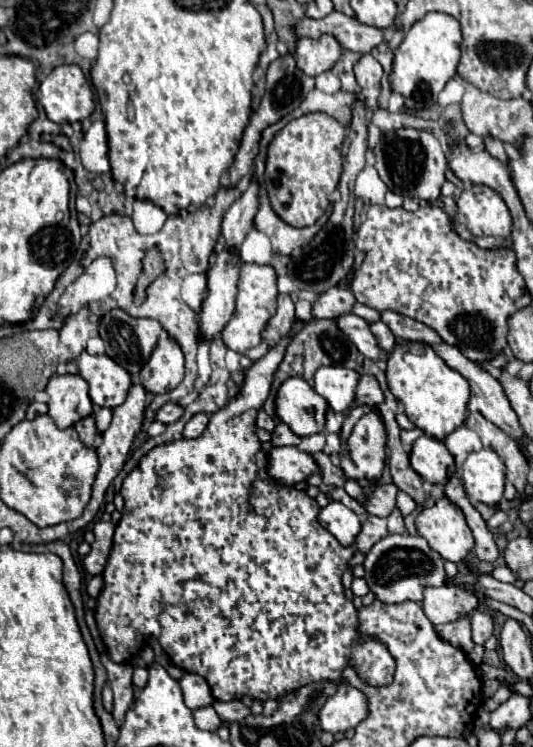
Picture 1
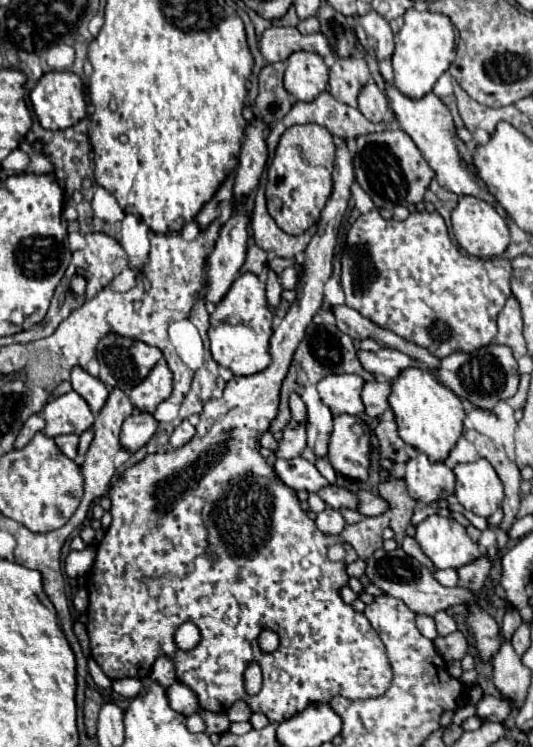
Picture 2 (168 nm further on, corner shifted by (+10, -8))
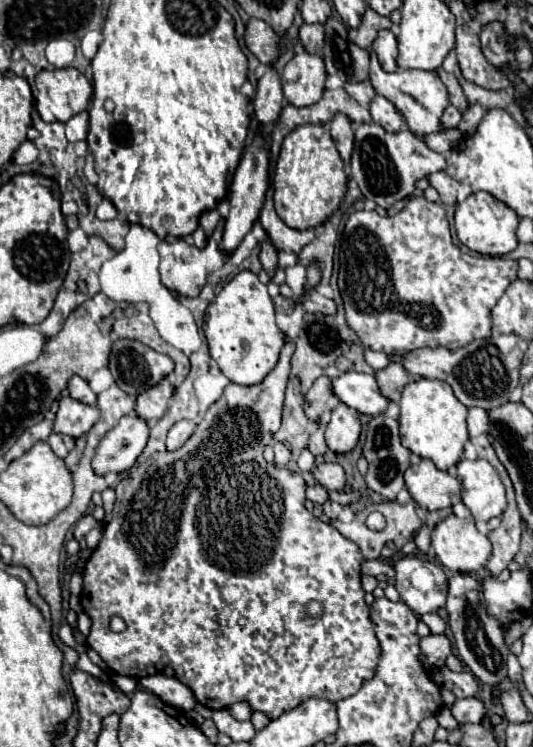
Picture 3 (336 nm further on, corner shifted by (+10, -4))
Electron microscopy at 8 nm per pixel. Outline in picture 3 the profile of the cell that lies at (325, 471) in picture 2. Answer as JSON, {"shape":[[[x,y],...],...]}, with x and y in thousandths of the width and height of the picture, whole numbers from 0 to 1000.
{"shape":[[[572,600],[572,602],[565,605],[565,610],[557,613],[557,624],[561,624],[565,632],[583,632],[587,624],[591,624],[591,610]]]}

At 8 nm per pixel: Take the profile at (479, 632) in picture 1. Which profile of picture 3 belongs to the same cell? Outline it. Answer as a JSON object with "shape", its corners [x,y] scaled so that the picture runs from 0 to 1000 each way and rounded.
{"shape":[[[805,849],[801,854],[790,857],[790,876],[786,876],[786,884],[794,886],[797,894],[820,894],[820,892],[831,892],[839,878],[846,876],[846,862],[839,857],[835,849],[827,851],[812,851]]]}

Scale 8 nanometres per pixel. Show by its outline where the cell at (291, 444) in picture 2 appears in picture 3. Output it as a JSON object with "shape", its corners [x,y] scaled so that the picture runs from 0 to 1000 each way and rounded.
{"shape":[[[602,503],[587,511],[580,525],[572,527],[572,552],[583,562],[602,560],[602,554],[610,549],[610,541],[614,541],[614,533],[621,530],[617,525],[621,525],[621,506]]]}

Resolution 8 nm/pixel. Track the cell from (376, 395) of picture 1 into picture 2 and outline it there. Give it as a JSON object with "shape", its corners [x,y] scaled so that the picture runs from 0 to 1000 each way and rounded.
{"shape":[[[685,511],[677,535],[685,541],[685,554],[696,560],[707,560],[726,546],[726,530],[730,530],[730,511]]]}

